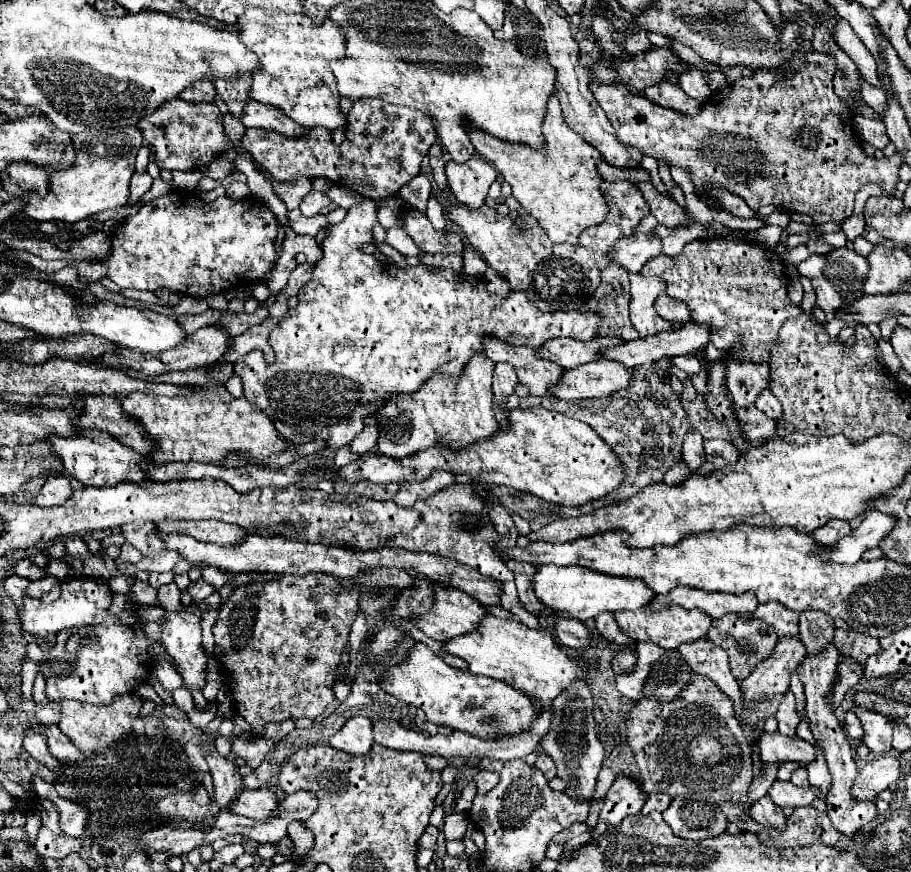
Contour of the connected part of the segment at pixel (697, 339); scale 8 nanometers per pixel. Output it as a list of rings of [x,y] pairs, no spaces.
[[[688,321],[680,331],[668,331],[644,339],[626,341],[618,347],[602,351],[602,357],[618,361],[628,369],[634,369],[642,363],[654,363],[662,357],[692,355],[696,349],[708,345],[708,333],[708,327]]]

